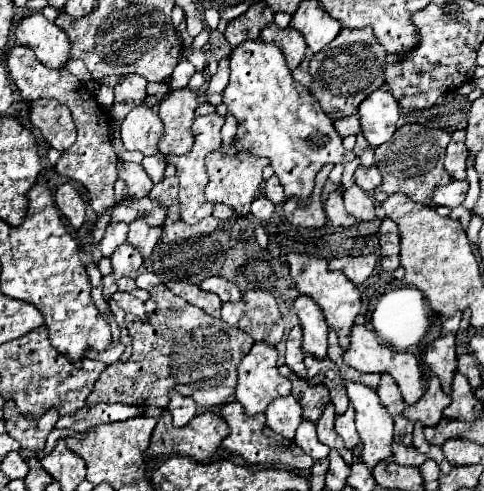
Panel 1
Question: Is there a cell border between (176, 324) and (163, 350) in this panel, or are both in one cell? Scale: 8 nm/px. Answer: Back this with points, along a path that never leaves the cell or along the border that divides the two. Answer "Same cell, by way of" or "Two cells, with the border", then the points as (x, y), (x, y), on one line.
Same cell, by way of (170, 338)

